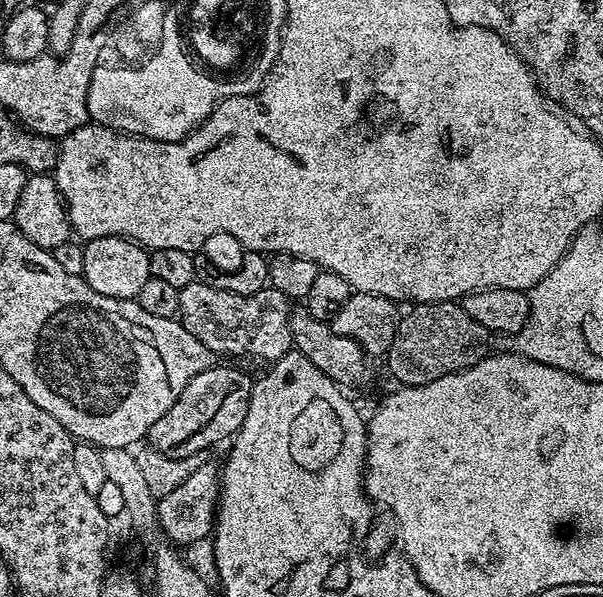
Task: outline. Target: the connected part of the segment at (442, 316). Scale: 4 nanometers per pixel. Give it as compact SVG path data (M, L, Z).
M462 303L417 304L410 310L412 312L404 311L402 313L397 326L397 334L393 334L393 342L385 354L387 368L399 379L400 385L428 384L445 374L465 370L489 355L489 345L493 340L492 333L488 332L485 326L481 326L481 322L469 318L469 314L465 314Z

